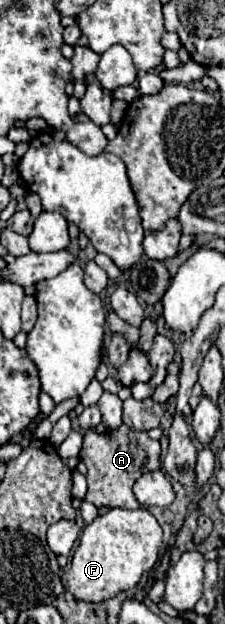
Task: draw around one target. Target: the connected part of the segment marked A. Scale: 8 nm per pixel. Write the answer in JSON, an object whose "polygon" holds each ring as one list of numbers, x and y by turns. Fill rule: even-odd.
{"polygon":[[120,426,118,430,110,430,106,434,88,432,84,434,80,460,88,466,88,492,84,500,96,504,96,508,138,508,132,486,144,472,160,468,160,442,152,440,148,432,134,432,128,426]]}

